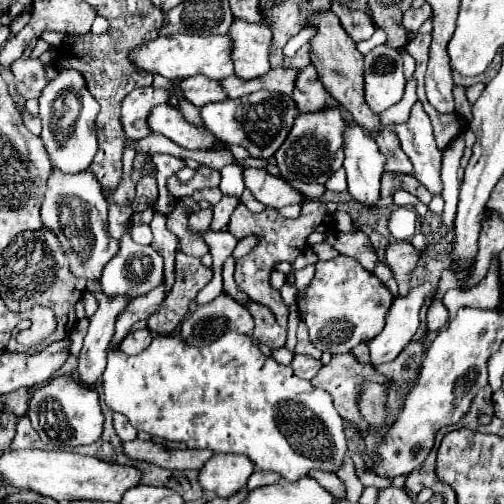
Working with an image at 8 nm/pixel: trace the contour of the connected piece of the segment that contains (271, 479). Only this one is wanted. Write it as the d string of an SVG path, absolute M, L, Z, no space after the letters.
M257 469L257 471L249 477L249 481L247 481L247 489L249 489L249 491L253 491L253 489L257 489L257 487L271 485L271 483L275 483L275 481L279 481L279 479L281 479L281 477L279 477L279 473L271 473L271 471Z

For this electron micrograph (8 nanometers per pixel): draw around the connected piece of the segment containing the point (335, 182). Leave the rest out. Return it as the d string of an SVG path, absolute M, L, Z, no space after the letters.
M342 167L337 170L332 177L329 178L329 181L325 184L325 187L328 190L341 192L347 189L347 182L346 182L346 172L345 169Z

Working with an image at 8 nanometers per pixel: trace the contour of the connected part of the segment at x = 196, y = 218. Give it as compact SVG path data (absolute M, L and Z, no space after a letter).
M207 207L207 209L199 209L199 211L193 211L191 217L189 217L189 229L191 229L193 233L209 231L211 215L213 215L213 209L211 209L211 207Z

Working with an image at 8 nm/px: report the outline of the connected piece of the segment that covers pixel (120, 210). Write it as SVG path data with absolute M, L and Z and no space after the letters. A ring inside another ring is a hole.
M114 203L109 205L108 231L113 238L121 239L132 213L130 206Z

